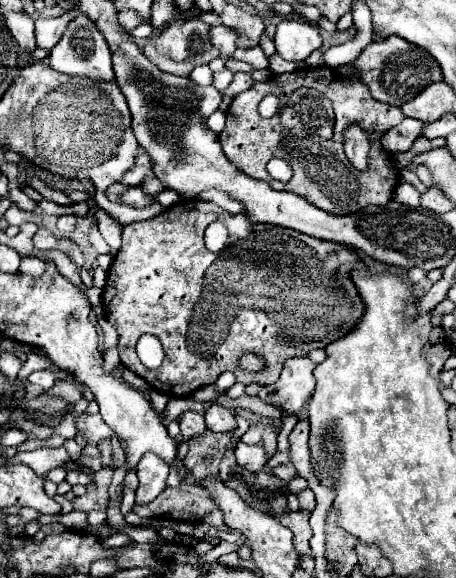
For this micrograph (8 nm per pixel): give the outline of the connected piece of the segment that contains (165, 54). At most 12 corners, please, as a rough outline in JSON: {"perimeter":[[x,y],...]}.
{"perimeter":[[176,20],[142,52],[162,72],[188,76],[220,56],[212,26]]}

